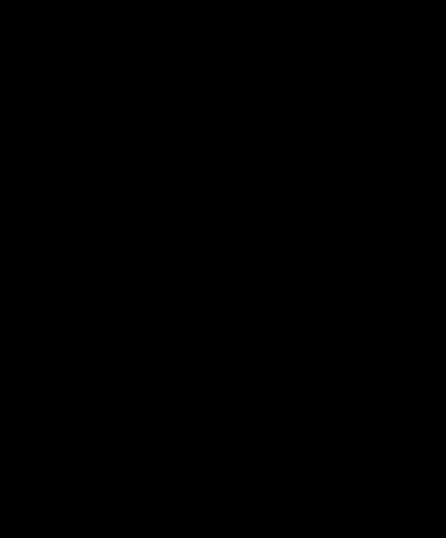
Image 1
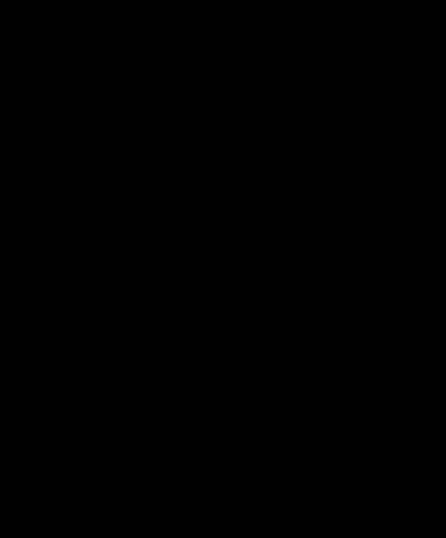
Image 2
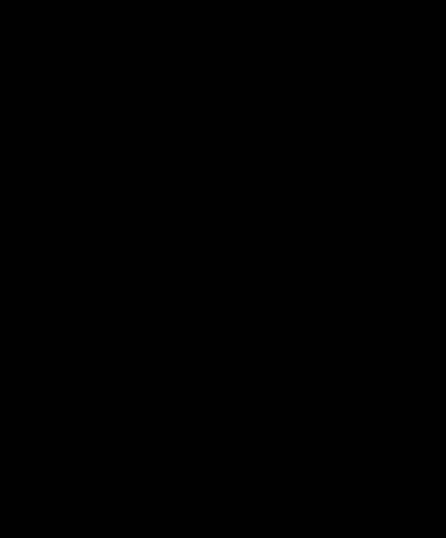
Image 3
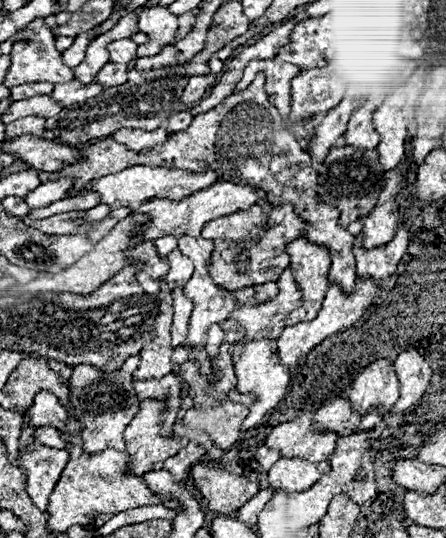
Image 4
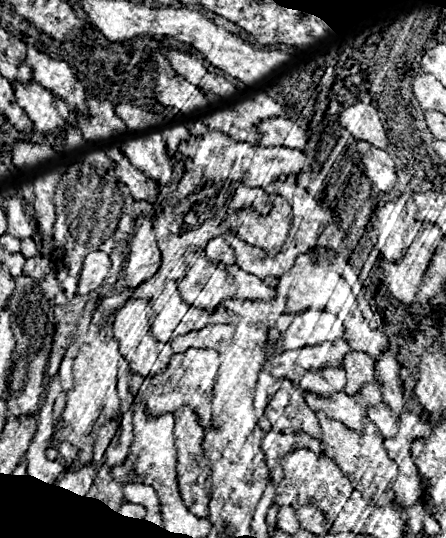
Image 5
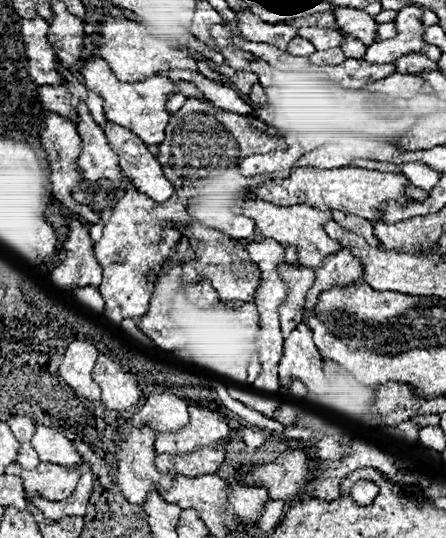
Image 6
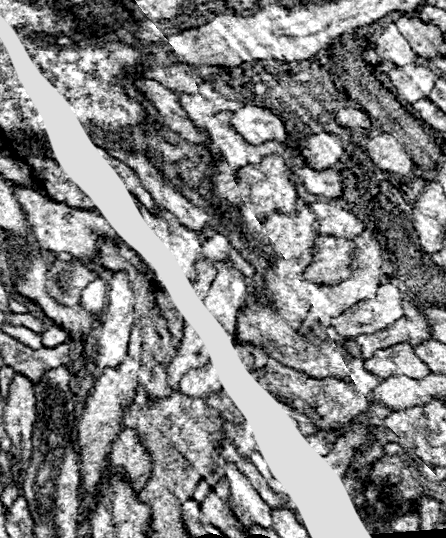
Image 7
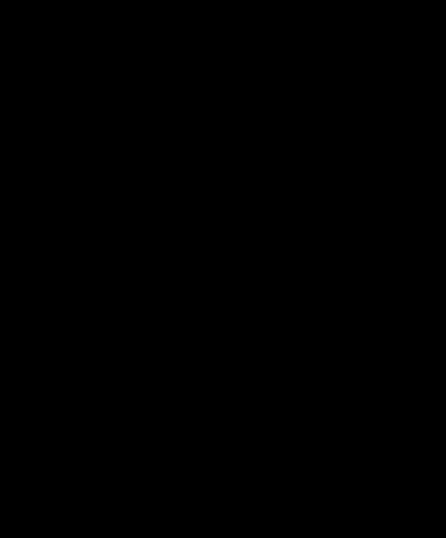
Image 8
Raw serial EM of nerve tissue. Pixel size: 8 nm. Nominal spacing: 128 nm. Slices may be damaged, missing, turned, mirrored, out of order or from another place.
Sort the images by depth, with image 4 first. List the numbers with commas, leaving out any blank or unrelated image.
4, 6, 5, 7

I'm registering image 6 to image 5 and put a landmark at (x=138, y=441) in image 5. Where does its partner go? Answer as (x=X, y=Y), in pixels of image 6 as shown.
(x=412, y=256)

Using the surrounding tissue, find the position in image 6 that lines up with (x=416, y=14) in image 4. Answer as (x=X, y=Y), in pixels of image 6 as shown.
(x=23, y=32)

